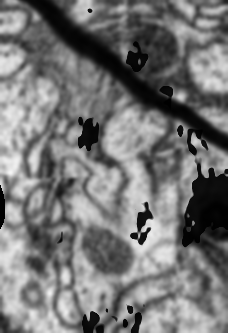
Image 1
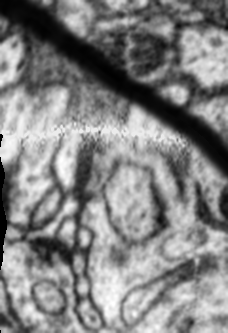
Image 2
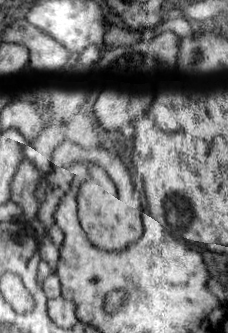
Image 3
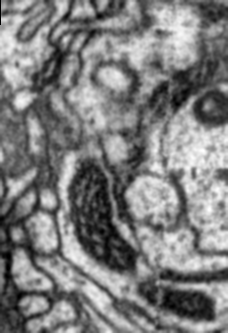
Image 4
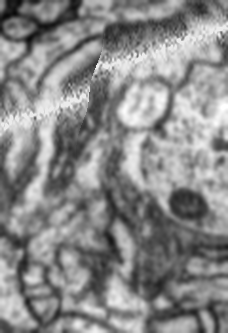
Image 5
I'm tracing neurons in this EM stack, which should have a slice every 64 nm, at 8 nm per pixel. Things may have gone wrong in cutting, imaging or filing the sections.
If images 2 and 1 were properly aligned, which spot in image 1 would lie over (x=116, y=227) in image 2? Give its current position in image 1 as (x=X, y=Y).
(x=101, y=223)

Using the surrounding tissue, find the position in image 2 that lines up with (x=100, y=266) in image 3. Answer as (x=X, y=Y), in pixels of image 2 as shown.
(x=123, y=269)

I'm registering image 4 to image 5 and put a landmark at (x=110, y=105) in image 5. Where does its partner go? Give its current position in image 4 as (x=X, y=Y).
(x=117, y=201)

